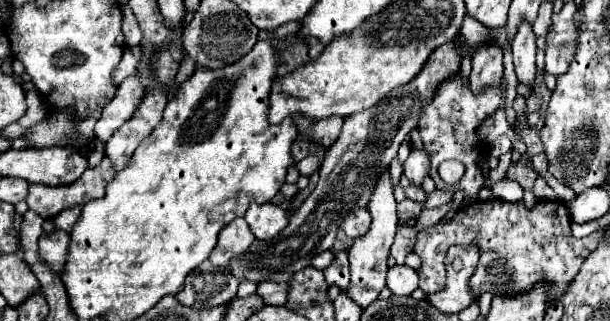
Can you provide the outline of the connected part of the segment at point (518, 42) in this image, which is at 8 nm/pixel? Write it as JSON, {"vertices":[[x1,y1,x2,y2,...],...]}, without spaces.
{"vertices":[[522,21,518,25,518,33,512,41,512,51,514,51,514,69,518,75,518,81,530,85,536,73,536,65,534,65,536,35,532,31,532,23]]}

